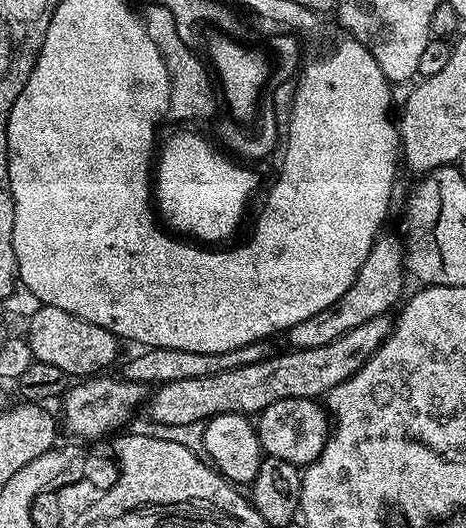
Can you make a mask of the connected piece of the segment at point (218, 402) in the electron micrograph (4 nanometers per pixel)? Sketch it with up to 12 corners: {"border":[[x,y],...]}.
{"border":[[387,314],[321,348],[173,380],[145,403],[157,424],[258,416],[322,399],[381,348]]}

